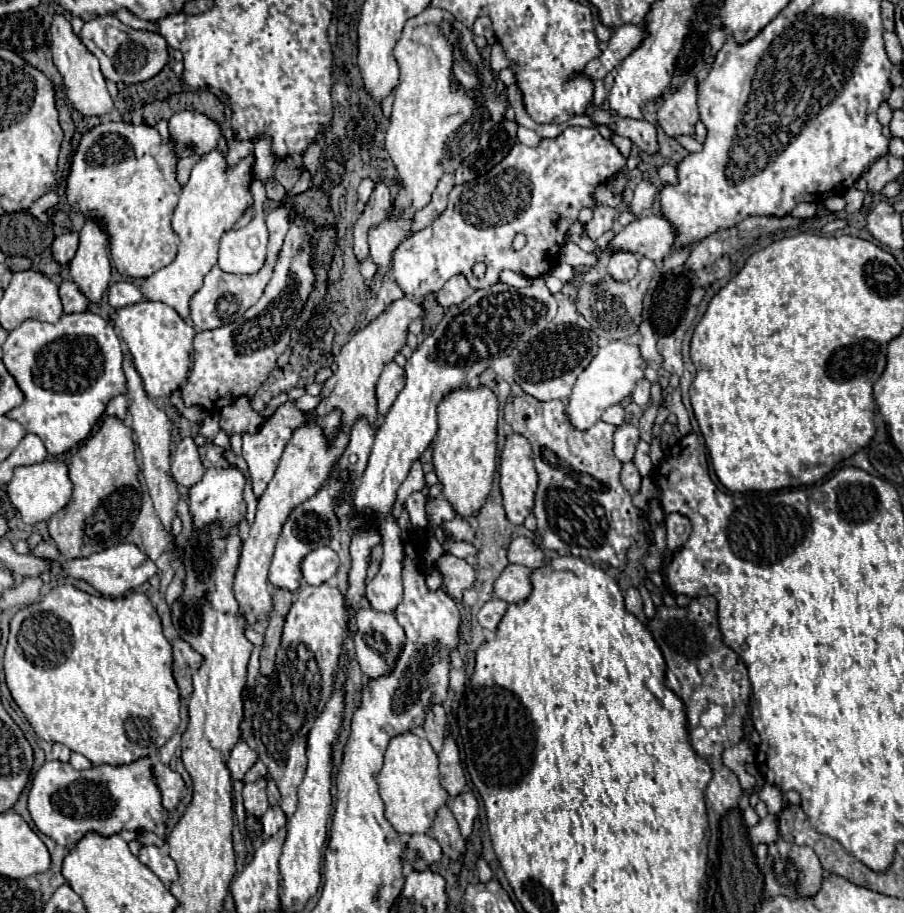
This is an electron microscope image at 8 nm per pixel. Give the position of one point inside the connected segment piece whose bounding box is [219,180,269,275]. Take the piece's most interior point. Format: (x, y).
(242, 250)

